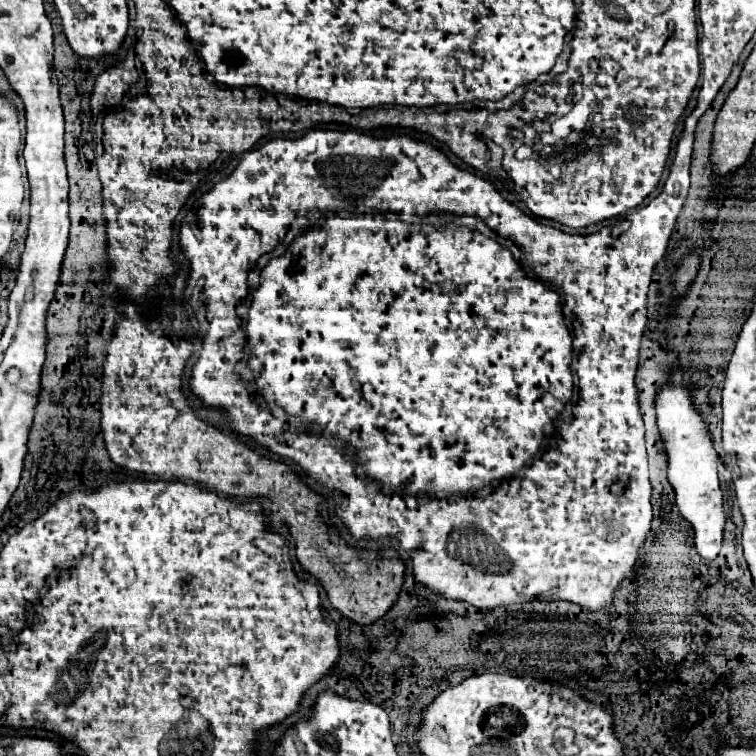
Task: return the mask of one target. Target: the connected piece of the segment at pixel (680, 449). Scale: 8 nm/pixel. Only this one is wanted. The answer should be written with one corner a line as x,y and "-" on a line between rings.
672,370
670,384
662,386
656,396
656,414
658,414
658,428
666,446
668,454
668,480
676,490
676,504
694,530
696,550
704,560
714,560
720,552
722,532
724,532
724,496
718,482
716,470
716,450
712,446
706,422
696,412
692,404
692,392
684,386
684,372

